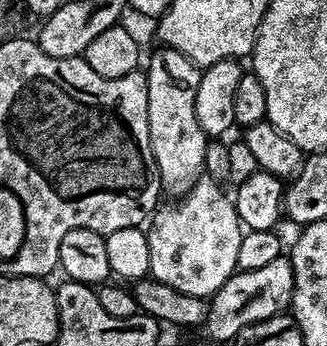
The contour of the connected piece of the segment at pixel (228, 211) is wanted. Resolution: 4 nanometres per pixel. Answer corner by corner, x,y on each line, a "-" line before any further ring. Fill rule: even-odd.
202,176
196,183
191,186
187,192
179,199
180,202
177,206
168,206
163,210
163,208
157,209
153,213
150,219
150,225
147,227
146,233
148,235
148,243
150,244
150,268
148,269
149,275
155,278
156,281
162,284
170,284
170,288
174,288
178,292
186,292
186,296
198,296
205,300
211,299
213,294
218,292
218,288
222,288
222,284
226,284
226,280
230,280
230,276
236,273
238,264
238,244
242,244
242,236
245,231
240,225
240,217
236,211
236,203
228,194
223,190
221,183
217,179
210,178
207,176

